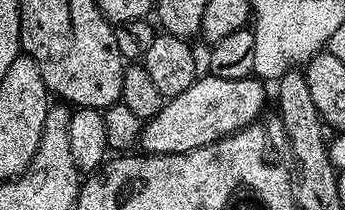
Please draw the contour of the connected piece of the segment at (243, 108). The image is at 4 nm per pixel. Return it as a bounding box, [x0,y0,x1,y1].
[140,76,266,155]

